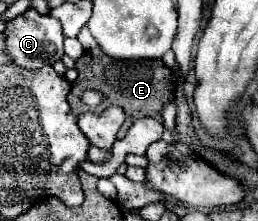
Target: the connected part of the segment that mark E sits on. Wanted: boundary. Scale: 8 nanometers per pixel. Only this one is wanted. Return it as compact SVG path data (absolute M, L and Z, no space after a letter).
M100 48L86 50L82 58L76 60L76 70L78 78L72 84L72 90L68 94L68 102L72 112L78 116L86 110L86 104L82 104L82 94L86 90L96 90L104 96L104 102L98 108L104 106L120 106L126 112L126 120L122 124L122 132L118 132L118 138L124 138L126 130L136 122L138 118L150 116L150 118L160 118L162 104L172 98L172 86L170 86L170 76L172 70L168 70L162 60L112 60L106 54L102 54Z

